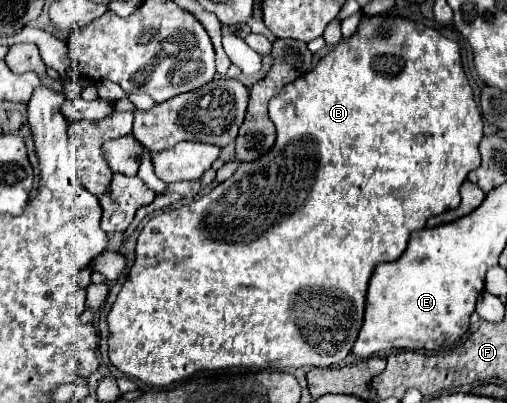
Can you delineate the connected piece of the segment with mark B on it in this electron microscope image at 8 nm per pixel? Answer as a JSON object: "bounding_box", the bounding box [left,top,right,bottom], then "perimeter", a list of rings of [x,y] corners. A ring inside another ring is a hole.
{"bounding_box":[108,16,482,386],"perimeter":[[[370,16],[368,20],[362,20],[360,26],[358,26],[358,32],[350,38],[344,38],[330,54],[326,54],[318,66],[308,72],[306,76],[294,80],[292,84],[284,86],[282,92],[278,96],[274,96],[270,100],[270,120],[274,122],[276,126],[276,142],[274,146],[264,154],[260,156],[260,160],[254,160],[254,162],[244,162],[238,166],[238,170],[228,178],[224,180],[222,184],[218,184],[212,192],[204,194],[200,200],[196,202],[190,202],[190,204],[184,204],[184,206],[178,206],[174,210],[168,210],[164,214],[158,214],[154,218],[150,218],[150,222],[144,226],[144,230],[140,232],[138,236],[138,244],[136,244],[136,258],[134,258],[134,264],[130,268],[130,274],[128,274],[128,280],[124,282],[110,314],[108,314],[108,354],[110,354],[110,362],[124,374],[132,376],[132,378],[138,378],[146,384],[154,384],[154,386],[168,386],[172,382],[178,382],[183,378],[190,377],[194,373],[200,370],[218,370],[218,368],[232,368],[232,366],[246,366],[246,368],[276,368],[276,370],[282,370],[282,368],[302,368],[302,366],[308,366],[308,368],[328,368],[332,364],[338,364],[342,362],[350,350],[352,350],[352,344],[360,332],[360,326],[362,326],[362,318],[364,318],[364,304],[366,304],[366,286],[368,286],[368,280],[374,272],[374,268],[382,262],[394,262],[396,258],[400,258],[408,246],[408,240],[410,240],[410,234],[414,230],[420,230],[426,226],[426,220],[434,214],[442,214],[446,210],[452,210],[460,204],[460,186],[462,182],[468,178],[468,172],[476,170],[480,166],[480,140],[482,140],[482,116],[478,112],[478,106],[474,106],[474,98],[472,98],[472,88],[468,84],[468,78],[462,70],[462,62],[460,62],[460,46],[448,38],[444,38],[440,32],[436,32],[434,28],[426,28],[424,24],[420,22],[412,22],[412,20],[404,20],[404,18],[380,18],[380,16]]]}

